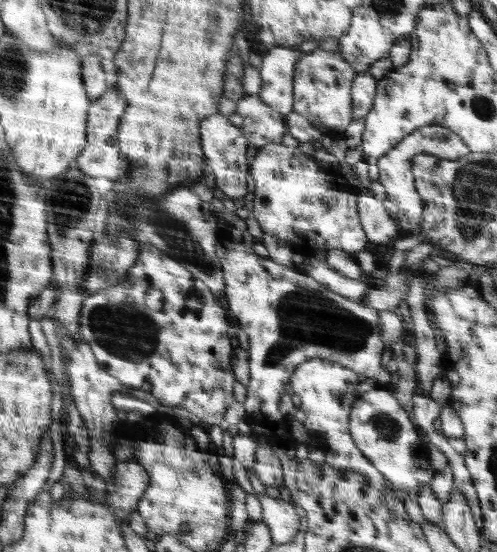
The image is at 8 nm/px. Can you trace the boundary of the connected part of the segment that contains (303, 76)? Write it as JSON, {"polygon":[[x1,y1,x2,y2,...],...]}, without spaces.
{"polygon":[[318,48,303,55,294,71,294,104,297,114,304,116,317,128,345,132,354,119,354,103,351,87,357,73,337,52]]}

